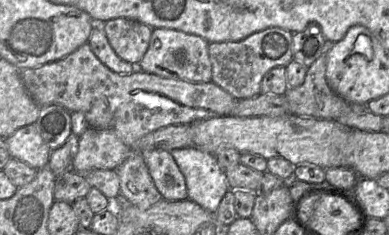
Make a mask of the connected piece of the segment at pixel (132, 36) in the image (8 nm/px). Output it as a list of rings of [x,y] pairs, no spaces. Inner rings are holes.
[[[114,18],[100,26],[119,58],[133,65],[141,61],[149,46],[150,26],[129,18]]]

